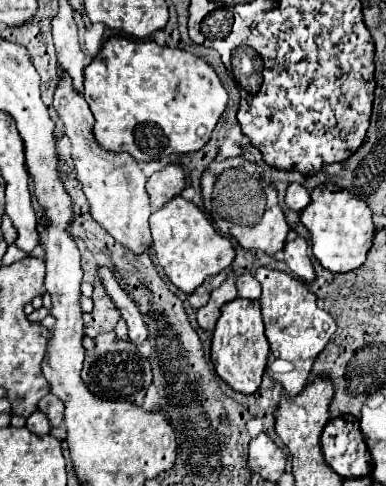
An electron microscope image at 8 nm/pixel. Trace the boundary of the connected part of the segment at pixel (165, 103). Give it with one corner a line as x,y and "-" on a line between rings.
111,36
85,68
83,96
95,116
93,134
97,142
105,150
127,152
137,158
137,162
165,160
171,154
201,150
227,106
227,92
215,70
205,60
179,48
159,46
153,40
133,40
125,36

